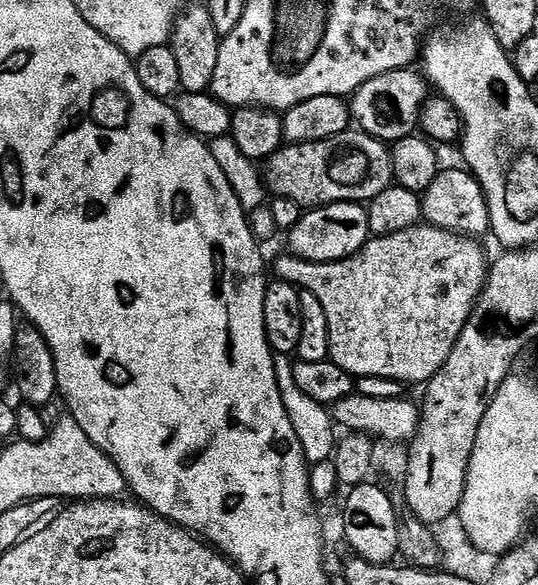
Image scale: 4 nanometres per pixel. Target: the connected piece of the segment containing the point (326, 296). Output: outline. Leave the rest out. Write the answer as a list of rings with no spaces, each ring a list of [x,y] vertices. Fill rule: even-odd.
[[[418,226],[408,228],[399,234],[391,236],[373,236],[361,248],[360,252],[345,260],[331,261],[327,264],[316,264],[313,261],[303,260],[294,254],[286,254],[277,260],[276,279],[285,280],[289,284],[296,284],[298,289],[315,294],[323,306],[323,314],[327,314],[327,326],[329,327],[329,360],[338,364],[354,378],[364,376],[378,376],[379,379],[399,380],[406,386],[412,384],[424,385],[432,380],[433,375],[447,362],[463,326],[468,322],[469,316],[473,313],[481,289],[485,286],[487,275],[487,260],[485,264],[485,252],[480,248],[478,241],[473,238],[459,236],[454,232],[447,232],[442,228],[432,226]]]

